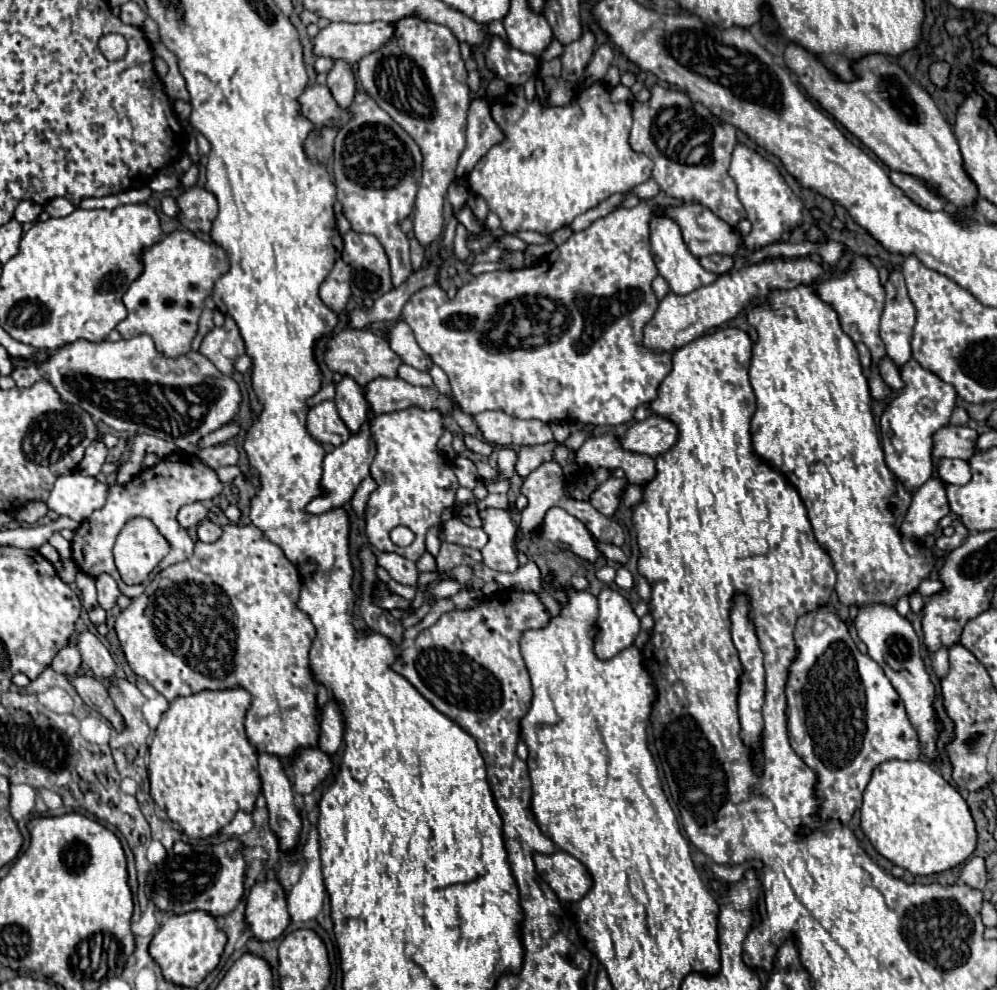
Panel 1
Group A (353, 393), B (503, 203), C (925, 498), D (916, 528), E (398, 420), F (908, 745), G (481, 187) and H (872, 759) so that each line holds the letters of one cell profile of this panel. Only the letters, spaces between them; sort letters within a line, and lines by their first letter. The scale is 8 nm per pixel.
A
B G
C D
E
F H

